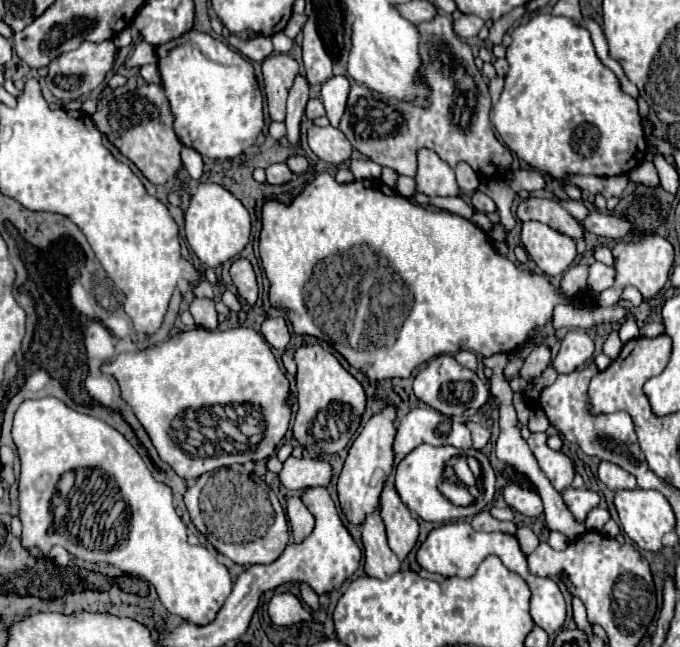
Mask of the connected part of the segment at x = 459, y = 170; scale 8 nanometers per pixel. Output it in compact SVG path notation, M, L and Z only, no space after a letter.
M460 162L456 166L456 180L458 180L458 186L462 190L476 190L478 188L478 182L480 182L478 174L466 162Z

